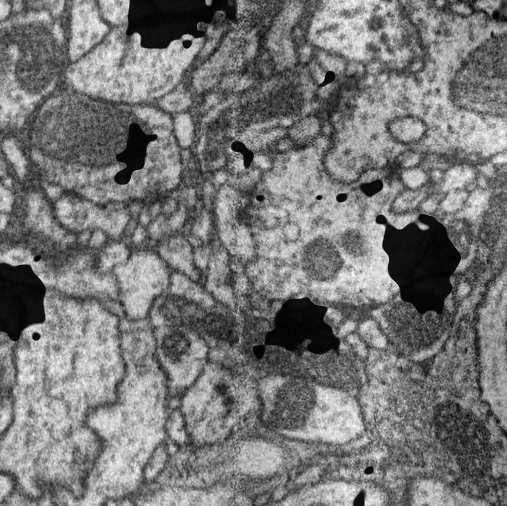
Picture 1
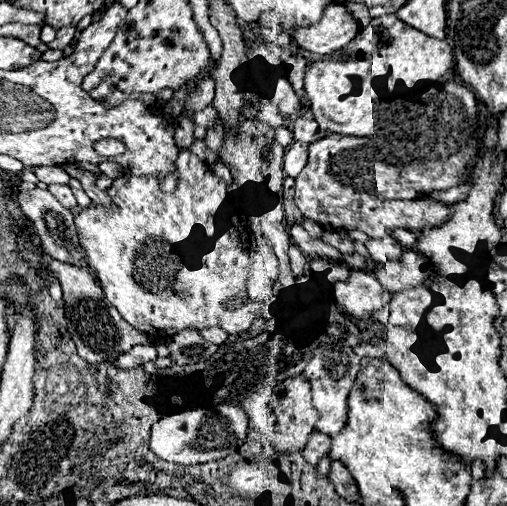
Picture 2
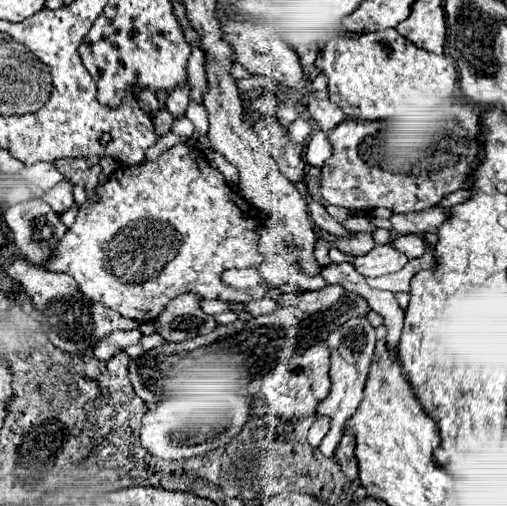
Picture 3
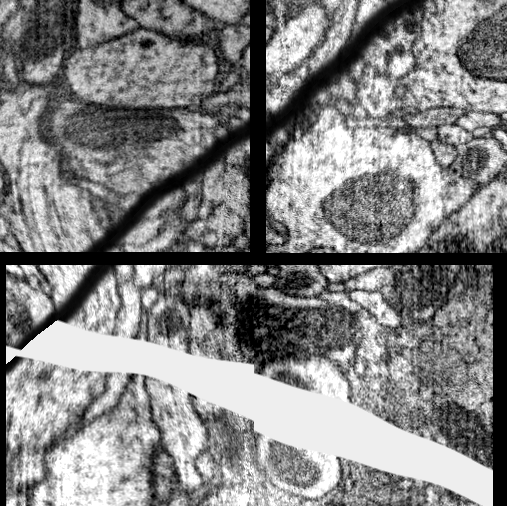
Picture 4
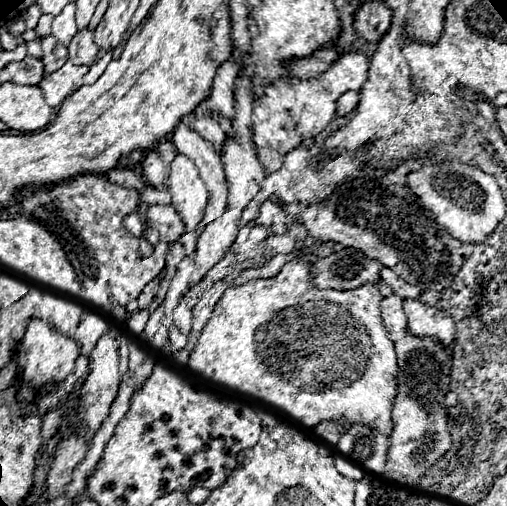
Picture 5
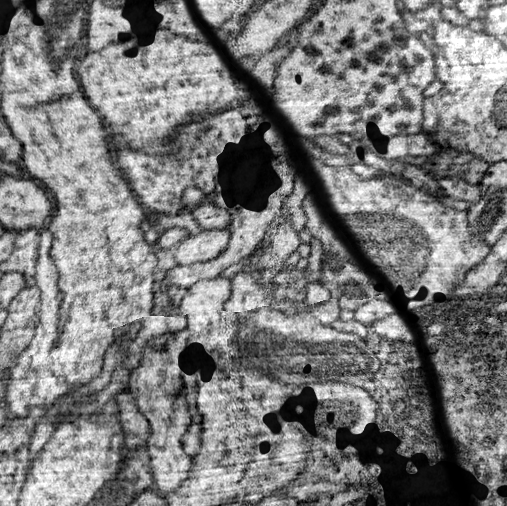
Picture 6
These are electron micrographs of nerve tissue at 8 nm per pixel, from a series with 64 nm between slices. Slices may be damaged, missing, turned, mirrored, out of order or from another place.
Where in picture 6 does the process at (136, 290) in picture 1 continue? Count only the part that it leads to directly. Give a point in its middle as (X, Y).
(207, 245)

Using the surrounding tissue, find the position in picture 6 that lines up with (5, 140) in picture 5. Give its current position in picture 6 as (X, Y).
(36, 167)

